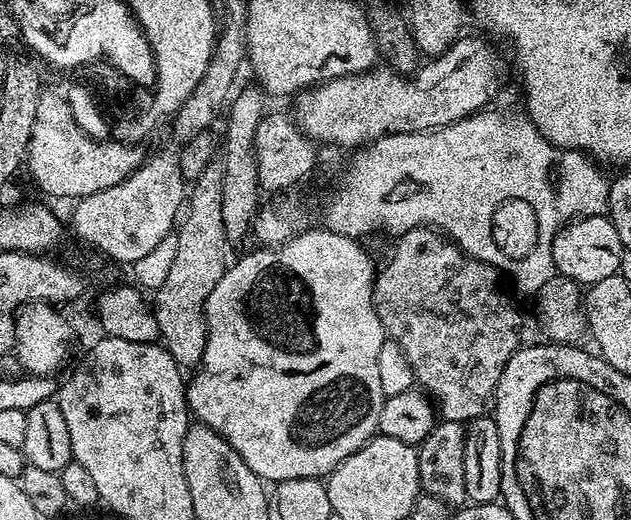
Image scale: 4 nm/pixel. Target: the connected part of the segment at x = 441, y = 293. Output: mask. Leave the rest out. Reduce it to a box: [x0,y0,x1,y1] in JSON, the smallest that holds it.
[373,227,523,423]

